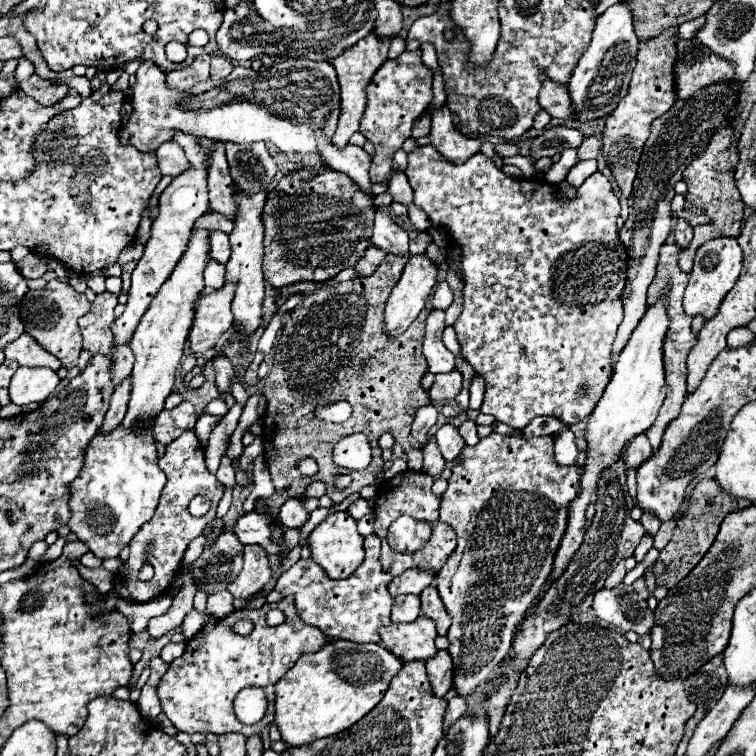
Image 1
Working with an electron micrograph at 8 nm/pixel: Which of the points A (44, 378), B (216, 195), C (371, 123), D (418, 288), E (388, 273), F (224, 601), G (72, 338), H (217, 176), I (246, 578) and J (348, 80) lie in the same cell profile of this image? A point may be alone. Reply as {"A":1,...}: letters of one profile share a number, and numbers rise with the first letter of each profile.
{"A":1,"B":2,"C":3,"D":4,"E":5,"F":6,"G":7,"H":2,"I":8,"J":9}

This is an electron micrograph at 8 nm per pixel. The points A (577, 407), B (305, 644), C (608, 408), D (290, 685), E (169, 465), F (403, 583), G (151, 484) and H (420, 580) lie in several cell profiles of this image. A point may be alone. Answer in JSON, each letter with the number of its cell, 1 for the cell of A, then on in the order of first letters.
{"A":1,"B":2,"C":3,"D":4,"E":5,"F":6,"G":7,"H":6}

